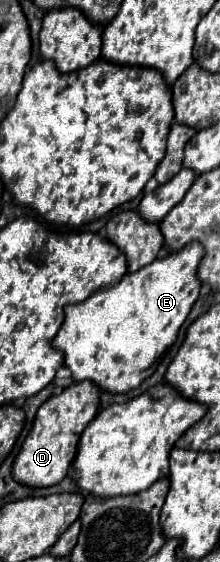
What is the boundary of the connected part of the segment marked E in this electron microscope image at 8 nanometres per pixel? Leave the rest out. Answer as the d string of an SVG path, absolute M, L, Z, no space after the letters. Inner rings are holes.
M189 244L181 252L161 256L145 268L125 274L119 284L99 290L97 296L73 304L51 342L55 350L63 352L71 378L89 380L109 394L125 394L149 378L161 354L177 340L179 328L199 298L201 282L195 274L201 258L201 246Z

